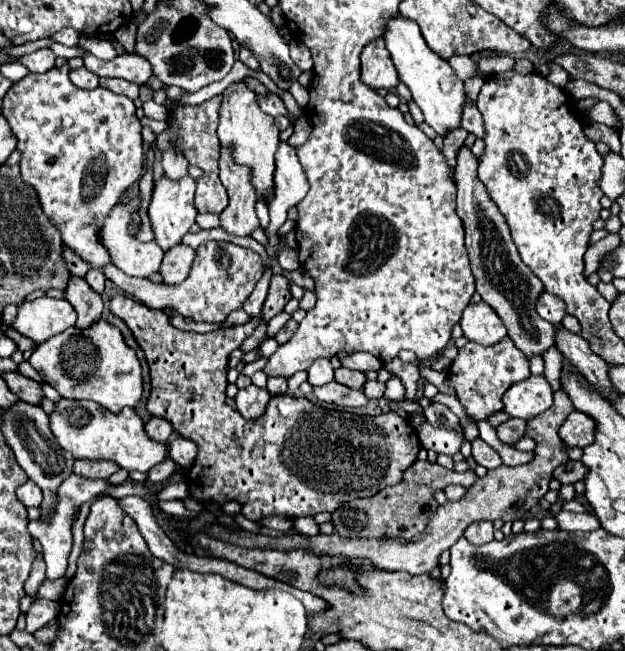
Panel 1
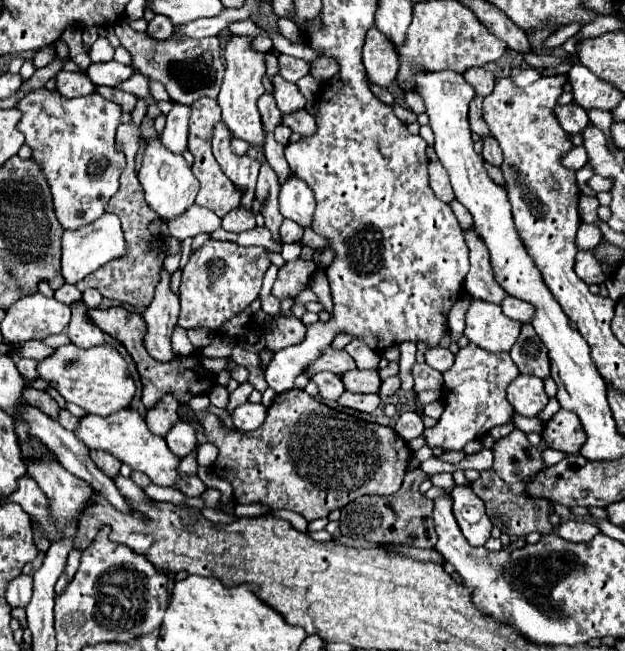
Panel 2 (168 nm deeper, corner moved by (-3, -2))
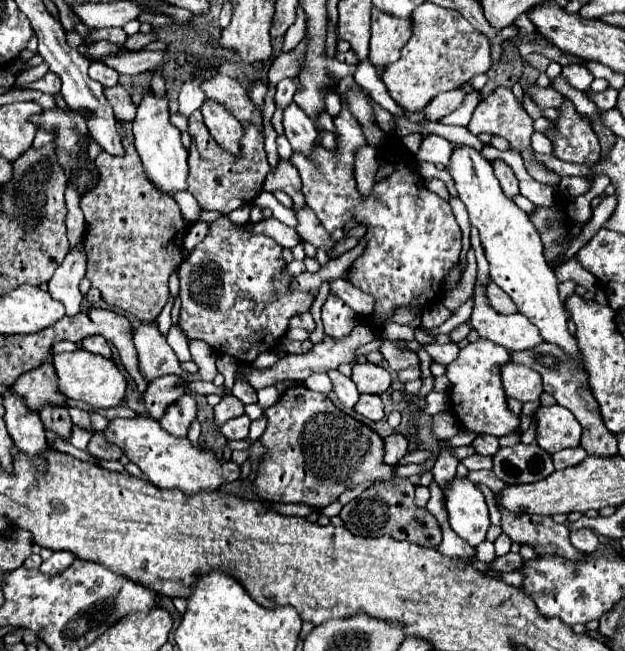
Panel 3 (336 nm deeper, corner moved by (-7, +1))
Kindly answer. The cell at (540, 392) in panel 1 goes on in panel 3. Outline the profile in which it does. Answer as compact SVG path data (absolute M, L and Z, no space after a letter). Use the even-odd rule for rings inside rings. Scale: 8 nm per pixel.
M509 360L501 366L501 382L503 382L505 394L509 398L517 398L521 402L539 400L539 396L543 392L539 374L533 368L517 364L513 360Z

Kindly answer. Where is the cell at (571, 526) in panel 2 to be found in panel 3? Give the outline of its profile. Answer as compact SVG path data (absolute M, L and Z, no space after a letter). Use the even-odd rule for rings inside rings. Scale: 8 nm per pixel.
M577 530L577 534L571 534L571 544L585 554L591 554L599 546L597 534L591 534L591 530Z

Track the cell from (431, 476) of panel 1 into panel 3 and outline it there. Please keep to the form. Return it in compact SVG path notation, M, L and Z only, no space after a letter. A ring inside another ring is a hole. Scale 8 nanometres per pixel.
M395 478L391 482L367 488L357 500L345 504L339 516L345 522L345 528L355 536L377 538L389 534L395 540L437 548L441 544L441 526L427 508L417 508L413 500L415 486L407 478Z

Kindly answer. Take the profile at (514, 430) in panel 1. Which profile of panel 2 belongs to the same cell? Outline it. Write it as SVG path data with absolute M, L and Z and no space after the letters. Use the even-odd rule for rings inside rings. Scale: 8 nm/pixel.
M513 429L507 437L499 439L493 447L493 469L507 483L517 483L537 475L545 463L541 461L541 447L531 447L521 429Z

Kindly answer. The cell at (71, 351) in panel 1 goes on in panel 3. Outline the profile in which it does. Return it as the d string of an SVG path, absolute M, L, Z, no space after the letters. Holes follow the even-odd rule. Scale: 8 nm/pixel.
M75 350L75 352L55 354L53 366L59 376L61 392L71 400L83 400L91 404L93 408L111 408L111 406L117 406L125 398L127 384L113 360L107 360L97 354L89 354L85 350Z

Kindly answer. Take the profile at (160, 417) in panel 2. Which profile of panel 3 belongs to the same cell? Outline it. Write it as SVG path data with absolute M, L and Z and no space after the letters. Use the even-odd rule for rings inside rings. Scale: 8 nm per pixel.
M161 376L157 380L153 380L145 394L143 394L143 400L145 400L145 408L149 412L151 418L159 420L167 406L171 402L175 402L179 396L183 396L185 390L183 390L183 380L179 376Z

